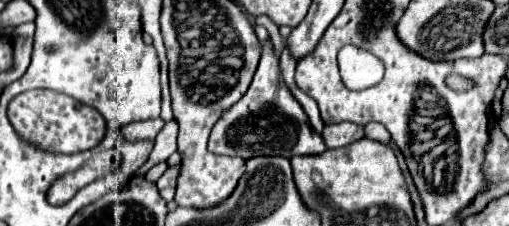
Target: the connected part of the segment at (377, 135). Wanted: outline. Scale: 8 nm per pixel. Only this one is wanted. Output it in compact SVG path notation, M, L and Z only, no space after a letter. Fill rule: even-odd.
M371 122L371 124L365 126L365 138L371 138L371 140L383 142L383 144L387 144L391 140L387 128L383 124L379 124L379 122Z

